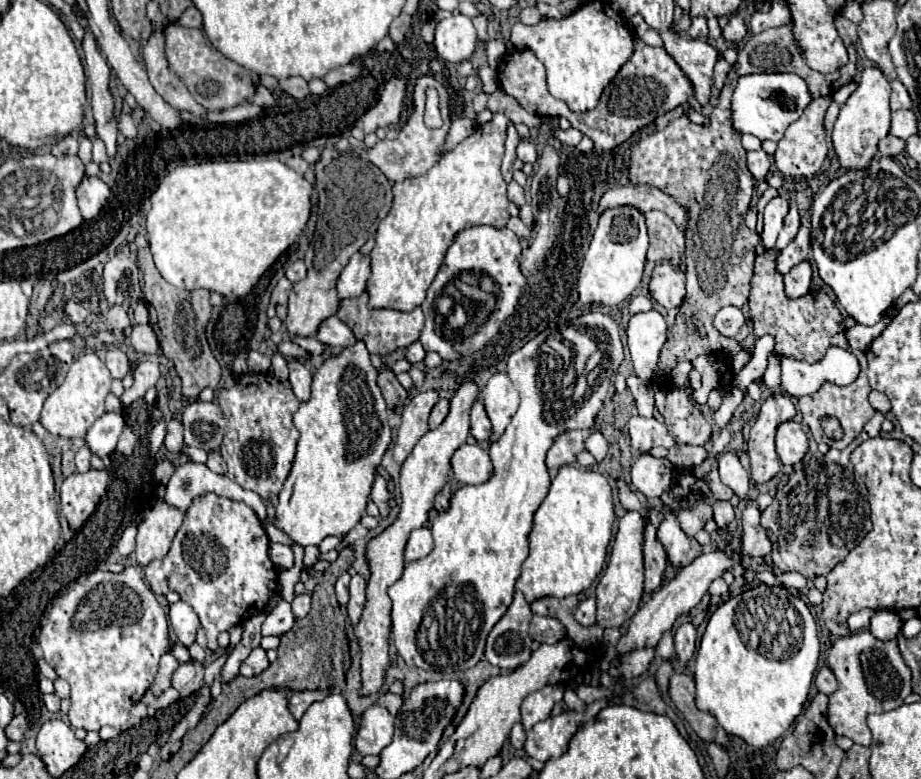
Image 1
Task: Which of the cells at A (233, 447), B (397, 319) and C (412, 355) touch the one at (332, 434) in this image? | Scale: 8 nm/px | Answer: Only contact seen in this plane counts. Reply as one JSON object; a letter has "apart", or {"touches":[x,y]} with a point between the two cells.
{"A":{"touches":[295,450]},"B":{"touches":[365,345]},"C":"apart"}

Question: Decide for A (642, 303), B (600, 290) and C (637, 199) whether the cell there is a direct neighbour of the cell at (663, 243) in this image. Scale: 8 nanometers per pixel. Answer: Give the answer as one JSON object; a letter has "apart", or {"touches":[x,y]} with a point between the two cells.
{"A":"apart","B":{"touches":[647,235]},"C":{"touches":[667,216]}}

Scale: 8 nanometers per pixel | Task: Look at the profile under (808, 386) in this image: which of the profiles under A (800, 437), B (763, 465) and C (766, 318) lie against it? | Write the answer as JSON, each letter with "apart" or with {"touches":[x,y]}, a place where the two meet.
{"A":"apart","B":{"touches":[788,394]},"C":{"touches":[816,360]}}

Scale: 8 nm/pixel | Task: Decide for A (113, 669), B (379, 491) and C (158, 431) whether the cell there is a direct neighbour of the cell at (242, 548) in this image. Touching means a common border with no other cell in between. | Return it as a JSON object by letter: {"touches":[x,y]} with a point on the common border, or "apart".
{"A":{"touches":[147,583]},"B":"apart","C":"apart"}

